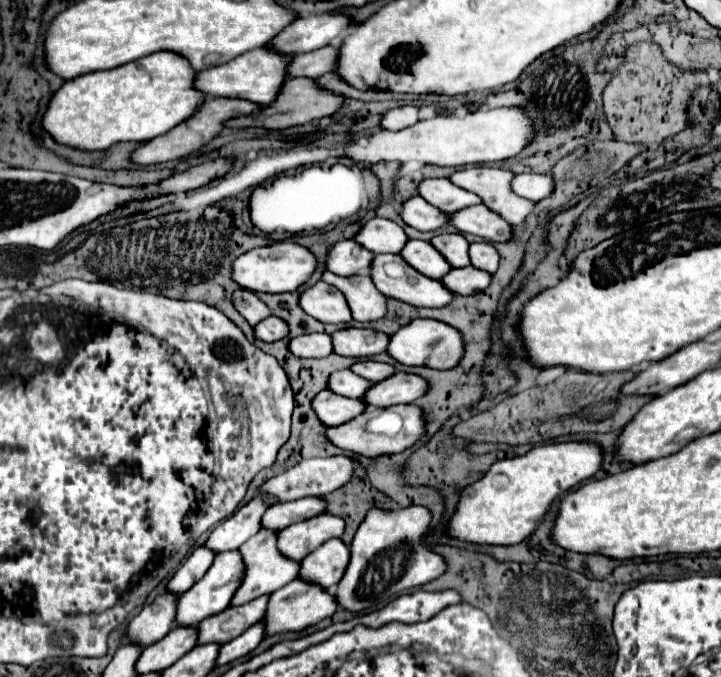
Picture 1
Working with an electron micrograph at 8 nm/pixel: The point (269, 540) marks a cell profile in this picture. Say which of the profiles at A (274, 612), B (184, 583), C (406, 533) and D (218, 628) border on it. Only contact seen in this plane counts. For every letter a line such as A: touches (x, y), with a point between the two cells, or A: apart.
A: touches (283, 586)
B: apart
C: apart
D: touches (249, 601)

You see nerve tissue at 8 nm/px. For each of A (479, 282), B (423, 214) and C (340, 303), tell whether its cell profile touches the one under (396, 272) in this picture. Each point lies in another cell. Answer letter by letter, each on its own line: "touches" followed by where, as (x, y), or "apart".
A: touches (446, 287)
B: apart
C: apart

